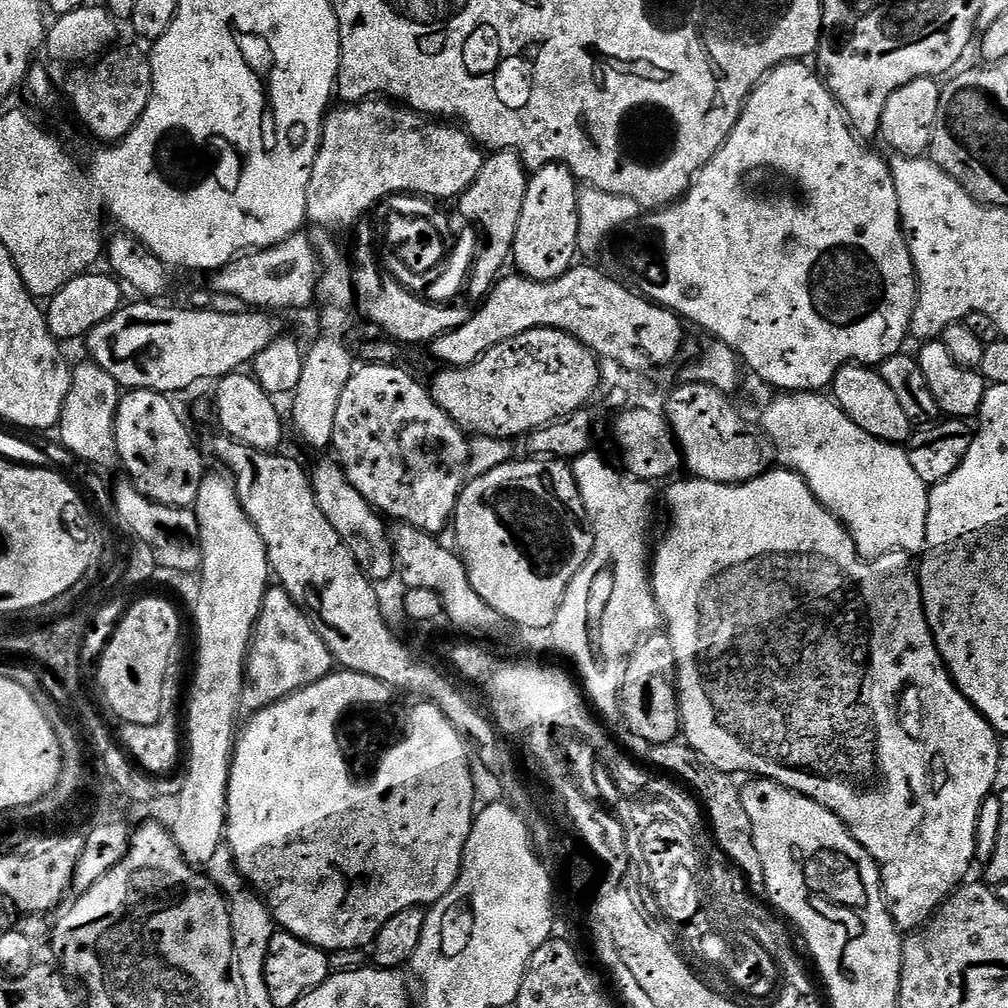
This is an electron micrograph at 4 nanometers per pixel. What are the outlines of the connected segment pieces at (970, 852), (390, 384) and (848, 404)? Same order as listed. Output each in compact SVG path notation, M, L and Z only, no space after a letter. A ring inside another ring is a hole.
M783 466L776 467L762 473L758 478L747 480L744 484L715 484L705 480L687 478L688 480L677 479L675 482L672 482L677 482L677 484L669 483L667 485L667 487L669 486L668 508L672 511L672 525L668 528L668 537L657 548L655 545L654 555L650 560L650 579L656 605L660 608L660 615L663 623L666 625L666 635L668 635L670 642L674 646L676 682L680 694L680 726L682 736L688 747L696 749L704 762L712 765L719 772L727 772L729 774L736 774L736 771L752 772L748 774L755 774L757 777L766 780L775 780L783 788L789 788L792 792L802 794L806 798L826 806L826 810L830 810L851 830L852 837L880 865L880 879L884 889L884 898L888 901L888 912L892 915L892 921L896 924L896 927L901 930L919 930L936 915L940 905L969 879L968 871L974 868L978 810L982 806L984 799L987 796L993 795L995 788L992 787L995 786L996 775L999 774L1000 767L1002 767L998 733L988 725L984 715L959 692L956 688L956 683L952 680L952 675L949 674L948 668L944 664L944 659L940 656L940 651L934 642L932 631L928 625L928 619L924 613L924 599L920 596L920 581L917 569L914 567L913 557L906 552L891 552L885 556L879 556L877 560L864 559L863 556L858 554L858 550L854 546L852 536L846 530L846 526L829 508L822 506L822 502L818 502L818 498L812 493L810 486L804 481L804 477L800 473L791 471Z
M368 362L363 366L353 371L346 390L342 390L342 398L338 398L331 451L336 451L335 459L351 486L381 517L437 534L449 527L456 515L456 503L468 476L469 437L448 417L446 410L438 407L431 391L410 373L396 368L395 363Z
M855 362L844 365L832 380L830 392L841 410L855 424L862 426L866 434L885 440L888 444L901 446L907 445L909 438L912 437L914 431L912 420L906 418L906 410L902 410L894 390L890 390L886 382L882 382L880 373L875 367L861 366Z

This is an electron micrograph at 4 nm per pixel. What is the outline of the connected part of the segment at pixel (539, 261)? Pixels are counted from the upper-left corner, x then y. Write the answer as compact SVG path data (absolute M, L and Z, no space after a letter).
M547 164L545 168L535 169L531 173L526 190L526 202L522 202L522 218L518 218L518 234L514 238L510 257L511 263L516 263L515 271L519 275L528 276L531 280L553 280L573 267L577 259L576 252L578 253L577 191L578 181L567 164Z

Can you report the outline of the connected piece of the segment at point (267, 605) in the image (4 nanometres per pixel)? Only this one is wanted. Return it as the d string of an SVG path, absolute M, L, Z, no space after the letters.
M269 587L262 602L260 616L256 620L256 629L252 631L252 646L248 650L248 667L244 678L243 707L249 708L249 713L255 714L261 708L268 708L280 700L285 700L287 696L294 694L300 688L305 688L322 678L331 676L333 671L332 654L323 638L316 633L313 621L309 619L304 609L292 601L285 588Z

